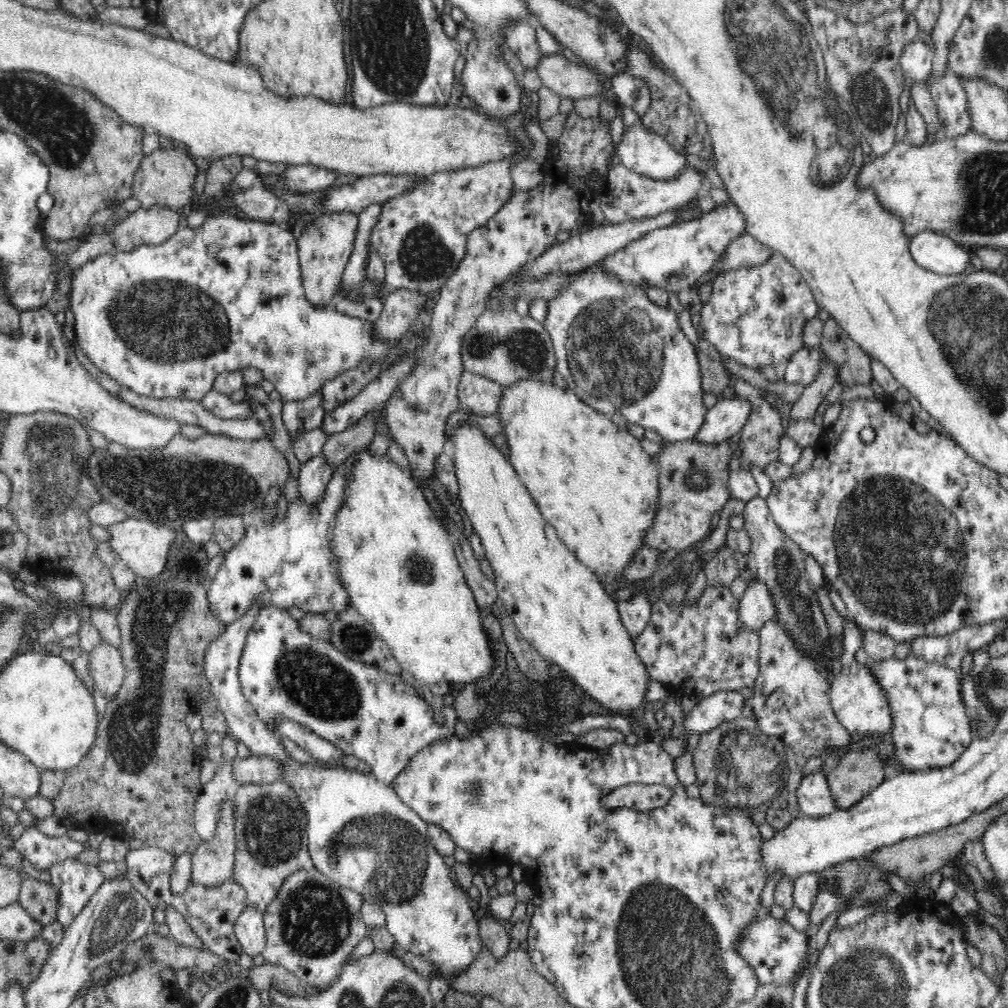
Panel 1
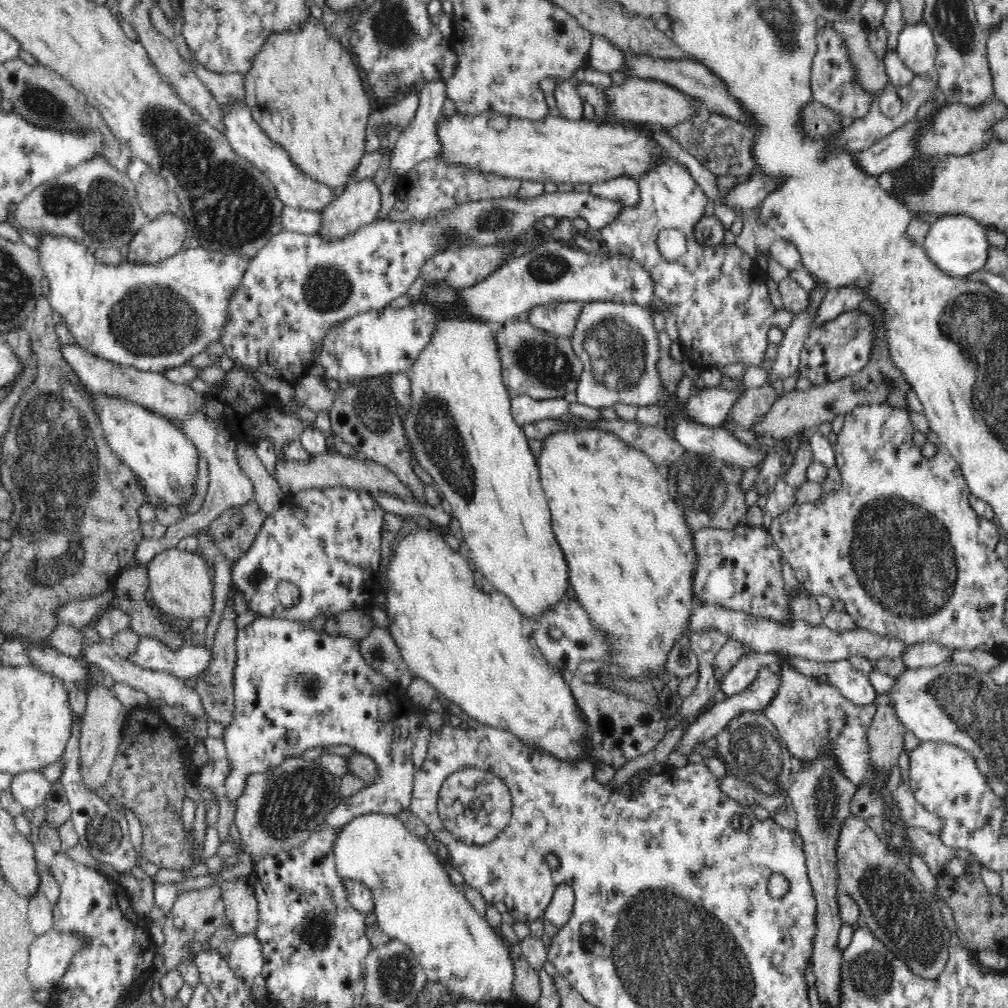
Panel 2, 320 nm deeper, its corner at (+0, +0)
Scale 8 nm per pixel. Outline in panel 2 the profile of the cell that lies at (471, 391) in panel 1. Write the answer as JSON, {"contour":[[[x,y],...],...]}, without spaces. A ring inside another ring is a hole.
{"contour":[[[527,395],[511,398],[512,417],[521,427],[542,419],[560,419],[568,413],[569,406],[565,398],[533,400]]]}

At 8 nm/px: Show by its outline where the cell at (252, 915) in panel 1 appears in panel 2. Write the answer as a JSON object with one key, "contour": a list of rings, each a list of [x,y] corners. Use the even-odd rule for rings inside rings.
{"contour":[[[255,933],[238,936],[230,948],[227,963],[239,978],[251,983],[263,968],[262,945]]]}

